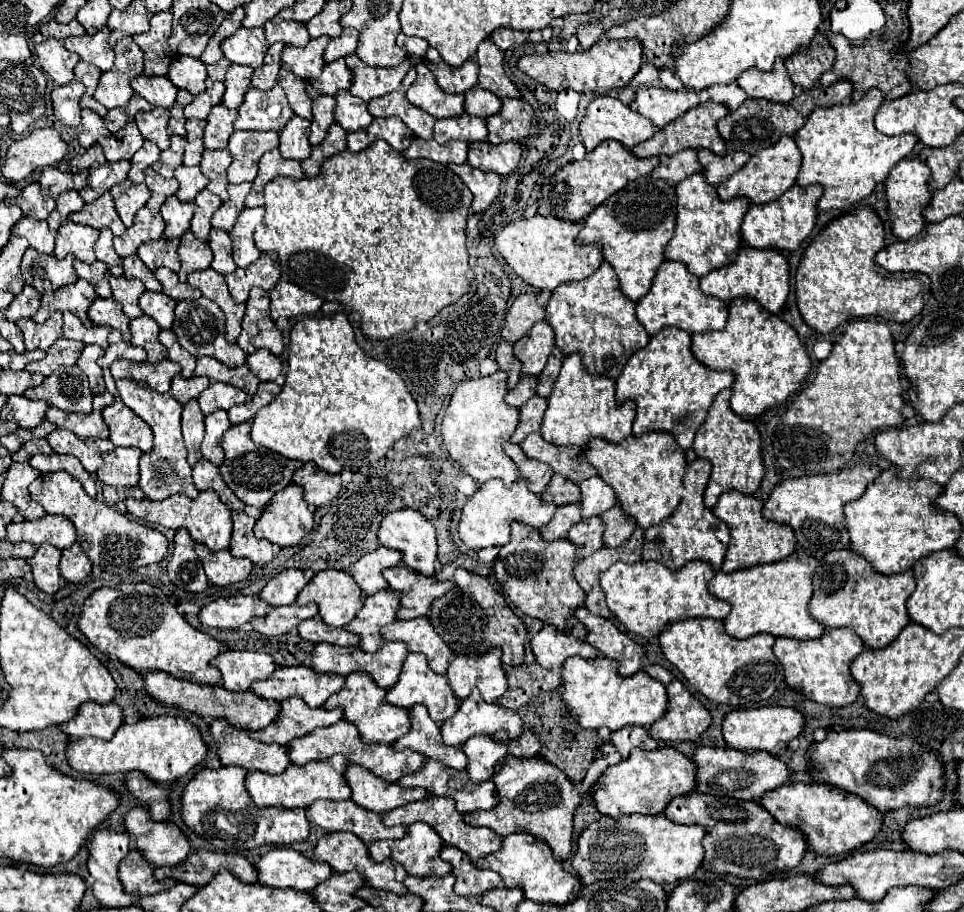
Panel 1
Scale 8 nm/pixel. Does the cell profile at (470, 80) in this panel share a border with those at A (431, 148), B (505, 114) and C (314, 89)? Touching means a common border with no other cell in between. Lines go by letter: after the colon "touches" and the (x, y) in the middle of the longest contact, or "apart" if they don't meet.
A: apart
B: apart
C: apart

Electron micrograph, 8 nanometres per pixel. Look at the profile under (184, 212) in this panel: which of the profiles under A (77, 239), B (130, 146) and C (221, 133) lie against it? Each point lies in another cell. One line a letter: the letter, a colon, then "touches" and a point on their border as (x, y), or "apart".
A: apart
B: apart
C: apart

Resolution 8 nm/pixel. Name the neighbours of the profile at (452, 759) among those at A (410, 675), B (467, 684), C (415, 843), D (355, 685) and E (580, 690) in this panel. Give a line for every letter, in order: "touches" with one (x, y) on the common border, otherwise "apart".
A: touches (426, 711)
B: apart
C: apart
D: touches (406, 730)
E: apart

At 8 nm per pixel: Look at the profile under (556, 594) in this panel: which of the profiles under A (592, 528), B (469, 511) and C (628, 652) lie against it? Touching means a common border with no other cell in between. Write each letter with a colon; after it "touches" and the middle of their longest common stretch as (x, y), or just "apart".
A: touches (573, 544)
B: touches (510, 530)
C: touches (579, 621)

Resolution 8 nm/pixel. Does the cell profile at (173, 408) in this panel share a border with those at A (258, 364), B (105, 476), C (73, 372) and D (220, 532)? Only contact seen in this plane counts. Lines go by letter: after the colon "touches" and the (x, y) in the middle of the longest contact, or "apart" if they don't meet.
A: apart
B: touches (138, 469)
C: apart
D: touches (173, 494)

